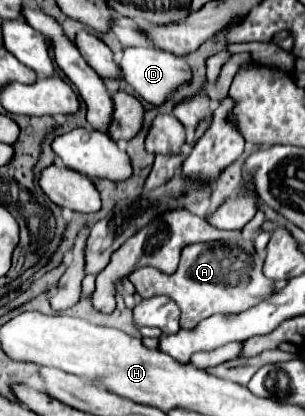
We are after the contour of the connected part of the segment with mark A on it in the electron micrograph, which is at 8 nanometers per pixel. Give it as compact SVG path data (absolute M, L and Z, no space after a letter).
M193 243L183 247L181 261L175 273L167 275L155 267L139 267L129 275L137 293L147 299L155 295L167 295L181 307L181 327L191 329L197 321L215 313L239 313L257 305L261 297L271 293L273 281L261 273L263 257L255 253L253 245L231 243Z

